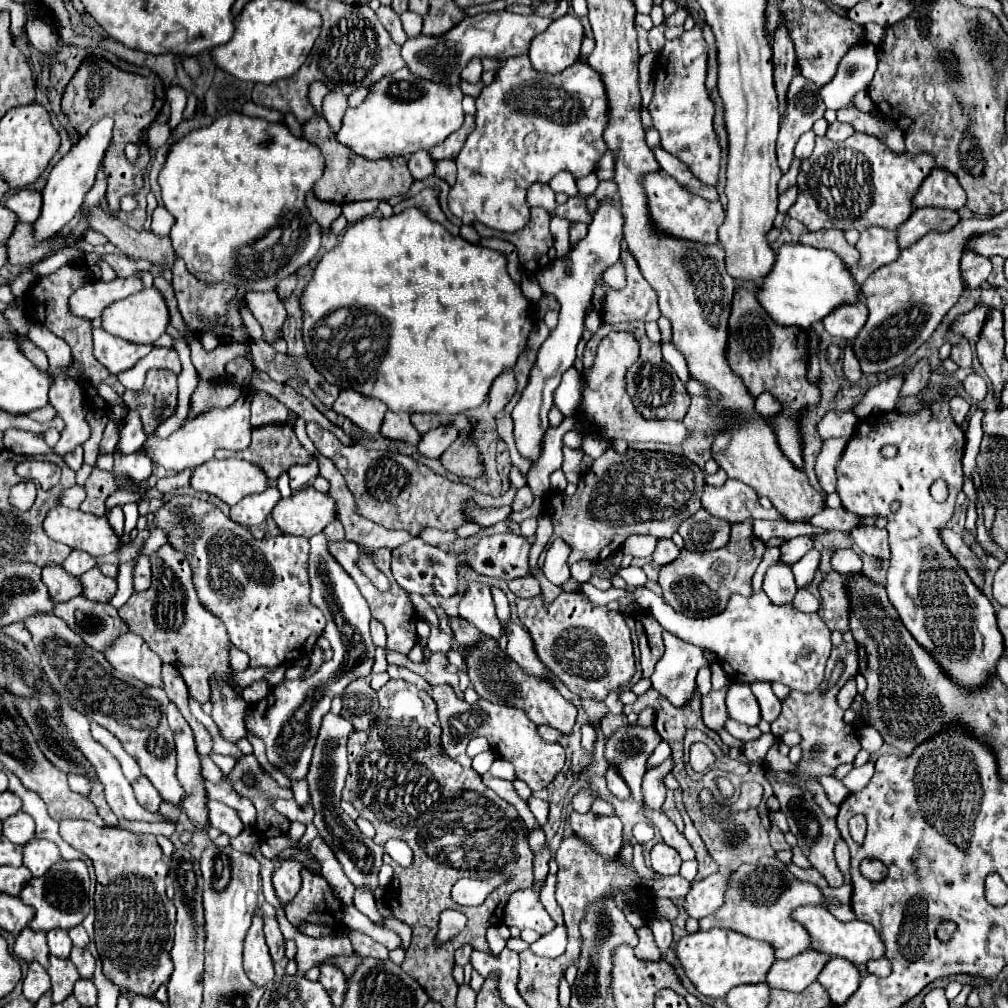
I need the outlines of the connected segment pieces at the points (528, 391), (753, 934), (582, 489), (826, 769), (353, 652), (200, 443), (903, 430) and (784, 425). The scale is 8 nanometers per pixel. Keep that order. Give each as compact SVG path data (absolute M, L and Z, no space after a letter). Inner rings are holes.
M605 198L601 200L603 206L599 206L599 212L595 214L593 222L589 224L589 232L583 240L571 246L569 254L563 258L555 258L549 262L543 270L539 270L537 280L541 288L547 294L553 294L557 302L561 304L559 310L559 324L555 330L551 330L549 338L541 344L537 352L537 360L531 368L529 382L525 390L521 392L521 400L513 408L513 436L517 450L523 458L527 458L531 464L537 462L543 446L543 434L547 428L547 414L553 406L553 394L557 386L561 384L561 376L565 370L569 370L575 362L575 348L583 336L583 320L585 314L593 308L593 294L597 284L601 284L601 274L607 270L607 266L613 266L619 260L621 252L621 238L623 238L623 214L615 200Z
M777 854L773 858L761 858L755 866L753 864L743 864L739 870L731 874L729 890L725 896L725 904L711 916L701 918L699 926L701 930L709 928L731 928L735 932L741 932L749 938L757 938L763 942L769 942L775 946L775 956L777 958L791 958L801 952L805 952L811 944L807 930L799 926L791 918L791 912L797 906L827 906L827 908L838 920L851 922L855 920L855 914L851 906L847 904L827 904L825 896L821 894L819 886L813 882L803 882L795 878L789 870L783 858Z
M609 448L593 462L589 472L581 474L577 492L571 498L551 492L547 508L555 526L553 538L563 538L573 548L569 564L581 558L605 560L619 550L631 534L671 538L679 522L701 508L703 486L703 470L683 456L669 452L639 452L633 448L625 454L617 454Z
M843 642L841 646L833 646L831 654L827 660L825 668L825 679L821 684L821 688L817 688L811 694L801 694L801 692L791 692L785 700L783 700L783 710L781 716L771 724L773 734L785 734L787 730L795 730L801 734L801 750L803 756L797 762L797 770L791 772L791 776L795 778L807 778L807 780L817 780L817 774L833 774L837 766L845 764L845 762L853 762L857 752L861 750L861 744L857 740L857 728L853 726L853 722L845 722L843 720L843 710L839 708L837 700L835 700L840 688L851 677L855 677L859 673L858 652L855 642ZM837 662L843 662L843 673L839 678L839 682L835 686L829 686L831 680L831 672L837 666Z
M323 534L309 538L309 574L311 574L311 602L325 614L327 626L323 636L331 642L333 658L323 662L321 668L301 680L283 680L281 684L269 690L269 700L261 700L245 710L245 726L267 746L267 760L279 768L291 780L305 778L315 738L321 726L321 718L329 712L335 696L341 696L343 690L357 678L369 676L375 658L375 644L369 636L369 606L359 594L359 588L351 576L333 560L327 552L327 540Z
M251 386L243 388L241 398L227 406L227 408L211 408L207 412L197 414L195 418L189 418L175 434L171 434L167 440L159 440L155 436L149 436L145 442L147 454L167 470L181 472L185 468L197 468L205 464L207 460L213 458L213 452L217 448L227 448L227 450L243 450L251 442L251 424L249 424L249 406L251 406L253 390Z
M931 386L937 392L935 400L923 400L923 408L915 416L905 416L899 412L879 412L869 414L867 418L859 420L853 438L847 444L847 450L843 452L839 464L837 464L837 494L843 502L843 508L857 514L857 516L885 516L889 520L889 544L891 544L891 558L887 568L887 594L889 602L895 606L901 622L911 632L911 636L931 654L935 656L935 662L939 662L941 670L957 684L963 686L967 692L981 690L981 686L987 686L987 680L991 680L997 674L997 662L1003 656L1003 636L997 628L997 618L991 602L983 596L979 588L973 586L965 570L957 564L957 560L949 554L949 550L943 546L939 538L939 528L947 524L947 520L953 516L955 510L955 498L957 492L963 486L963 448L965 448L965 434L961 428L953 422L949 414L949 398L955 396L951 388ZM893 444L897 446L897 454L893 458L883 458L879 454L881 446ZM935 480L945 480L949 488L949 496L945 502L935 502L929 486ZM899 502L899 510L891 512L891 504Z
M737 282L733 310L729 318L729 346L727 358L735 374L741 376L747 390L753 396L761 392L771 392L781 404L783 410L773 418L771 426L777 436L781 452L791 460L791 464L805 472L803 462L803 434L799 422L809 408L817 408L821 402L821 390L807 378L809 366L809 334L803 328L779 326L765 314L763 306L755 298L759 292L757 282Z

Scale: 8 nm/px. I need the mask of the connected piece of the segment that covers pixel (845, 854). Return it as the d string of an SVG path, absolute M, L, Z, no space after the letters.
M839 840L835 844L835 856L837 856L839 870L841 870L843 878L845 878L845 884L851 886L853 882L851 882L851 866L849 866L849 848L847 848L847 844L843 840Z

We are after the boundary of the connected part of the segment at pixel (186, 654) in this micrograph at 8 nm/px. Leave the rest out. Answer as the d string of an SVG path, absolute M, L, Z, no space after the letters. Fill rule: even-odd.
M165 544L153 552L149 560L153 574L151 586L143 592L133 592L133 596L119 608L119 616L129 624L129 630L139 634L163 662L173 664L181 672L185 684L189 686L189 694L201 704L211 702L211 676L227 682L227 686L241 697L242 691L232 687L233 668L229 662L231 642L227 630L217 616L203 610L191 582L191 568L185 556Z

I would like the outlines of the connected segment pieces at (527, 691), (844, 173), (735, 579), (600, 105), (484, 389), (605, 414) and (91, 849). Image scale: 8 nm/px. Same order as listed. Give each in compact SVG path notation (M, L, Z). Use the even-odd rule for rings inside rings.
M483 636L483 642L479 642L479 646L475 646L475 650L461 650L461 652L465 656L465 666L467 666L471 686L483 700L495 702L501 706L521 708L527 712L531 722L553 726L553 728L561 730L563 734L569 734L573 730L577 718L577 708L569 700L565 700L549 680L531 678L531 674L523 674L523 670L519 670L519 666L515 666L515 660L499 646L497 640Z
M857 132L845 142L831 142L825 136L817 136L815 142L813 154L801 162L797 176L799 196L791 212L787 212L813 232L823 228L855 228L863 232L869 226L893 230L901 226L913 212L911 198L935 168L935 162L927 154L911 158L907 152L891 152L881 138L869 134Z
M751 522L731 524L731 538L727 546L719 550L709 550L703 554L695 550L681 550L677 560L659 570L659 586L663 590L665 602L689 618L707 618L719 614L727 606L727 600L733 592L751 596L751 578L761 562L763 550L765 544L753 536Z
M529 56L505 60L497 70L493 84L485 86L477 96L477 128L467 136L467 142L457 156L457 184L449 190L449 210L463 224L483 222L501 232L521 230L529 222L529 204L525 200L527 186L533 182L549 182L561 170L571 172L575 180L595 170L597 162L607 152L603 140L603 130L609 122L607 110L601 74L587 62L575 62L575 66L551 76L535 72Z
M405 208L401 214L393 214L391 218L373 218L367 216L347 228L343 234L343 240L327 252L321 262L315 268L315 274L311 282L307 284L303 298L303 342L307 356L311 358L313 366L319 374L327 378L327 382L337 384L341 390L355 390L373 398L383 400L391 410L395 412L435 412L435 414L461 414L465 410L473 410L489 394L489 388L493 380L503 374L505 370L511 370L517 362L517 358L527 350L529 334L535 328L533 320L533 304L527 302L517 282L507 272L507 256L483 248L479 244L471 244L463 240L461 236L451 236L439 222L429 220L421 210L417 208Z
M609 332L599 348L597 348L597 356L595 356L595 364L589 370L583 370L583 398L579 404L579 420L583 422L583 426L587 428L583 432L583 436L591 434L591 436L601 436L607 442L615 442L615 440L625 440L629 444L633 442L665 442L665 444L681 444L689 432L683 426L683 422L653 422L653 420L645 420L633 406L627 390L625 390L625 374L627 370L639 360L639 340L629 334L629 332Z
M61 820L59 822L61 838L71 844L75 850L81 850L93 860L97 890L95 890L95 944L103 962L103 974L111 978L119 988L125 988L133 994L153 996L155 990L165 984L173 972L171 962L171 934L175 926L175 906L165 894L165 876L167 864L163 860L161 846L153 834L131 834L117 828L97 828L87 820Z

